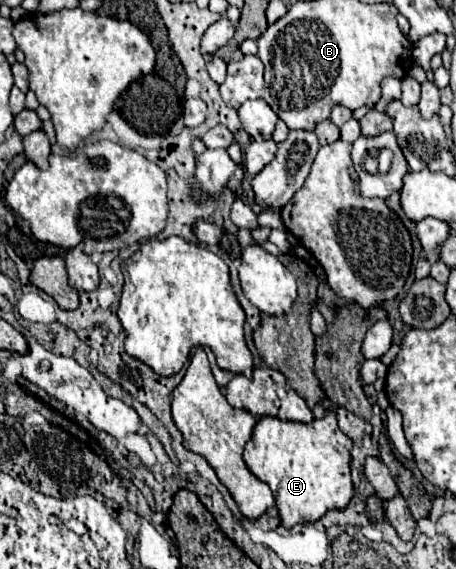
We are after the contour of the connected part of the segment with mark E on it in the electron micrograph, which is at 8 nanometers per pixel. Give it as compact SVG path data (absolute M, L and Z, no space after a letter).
M332 410L322 420L310 424L264 416L244 448L244 462L258 480L270 486L282 526L292 528L302 522L316 522L328 510L348 506L354 496L350 480L350 450L352 440L338 428Z

